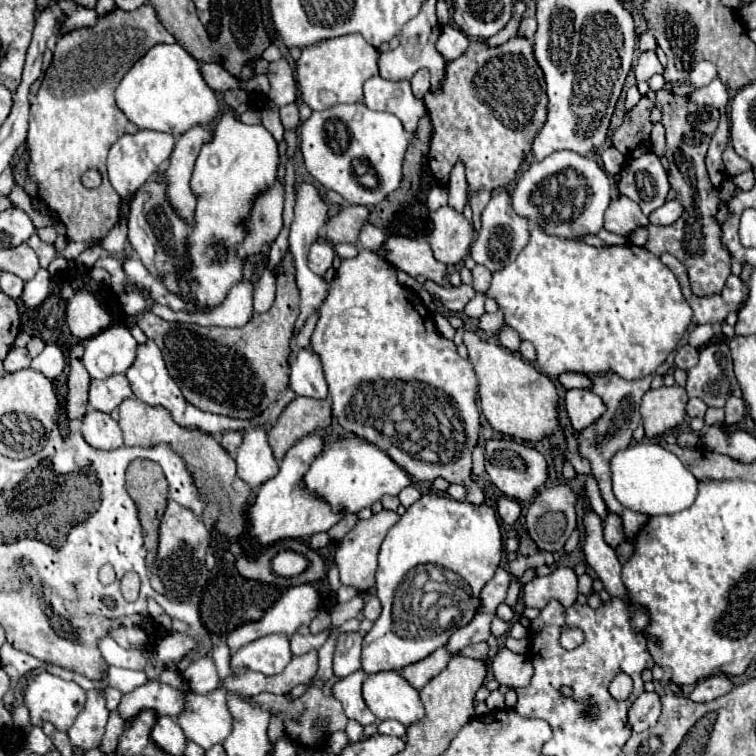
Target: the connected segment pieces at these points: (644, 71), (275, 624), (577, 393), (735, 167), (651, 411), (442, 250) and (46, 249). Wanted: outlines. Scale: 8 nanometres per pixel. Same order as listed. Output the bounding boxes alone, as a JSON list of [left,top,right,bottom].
[[633,51,663,81],[225,585,319,653],[565,389,605,429],[723,145,751,175],[639,385,687,437],[429,205,475,267],[27,233,57,269]]

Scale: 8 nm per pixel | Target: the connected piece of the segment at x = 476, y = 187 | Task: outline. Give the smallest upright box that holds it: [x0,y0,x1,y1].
[423,35,547,231]

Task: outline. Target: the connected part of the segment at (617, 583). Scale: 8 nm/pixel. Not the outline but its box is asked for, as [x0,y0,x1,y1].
[583,511,627,601]

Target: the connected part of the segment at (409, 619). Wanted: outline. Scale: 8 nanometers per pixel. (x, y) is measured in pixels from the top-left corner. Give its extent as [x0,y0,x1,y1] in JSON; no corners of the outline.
[361,495,503,675]

